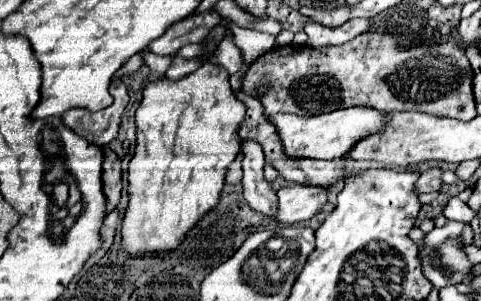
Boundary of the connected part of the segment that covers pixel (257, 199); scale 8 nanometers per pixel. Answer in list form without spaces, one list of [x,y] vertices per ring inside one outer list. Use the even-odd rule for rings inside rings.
[[[245,140],[241,152],[243,152],[243,196],[249,208],[273,214],[273,210],[277,208],[277,196],[263,176],[265,166],[263,148],[255,140]]]

